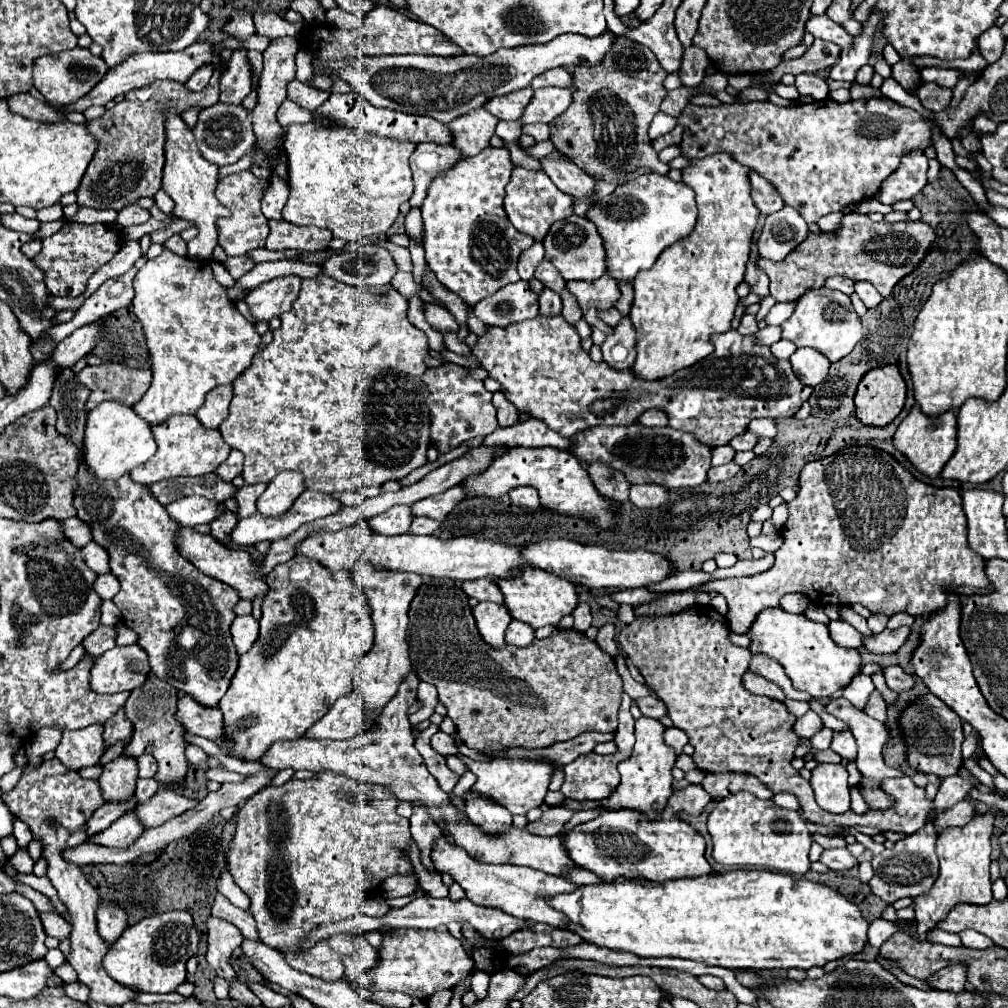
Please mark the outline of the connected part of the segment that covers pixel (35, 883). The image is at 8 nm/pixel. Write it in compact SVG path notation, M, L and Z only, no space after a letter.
M19 874L19 878L17 878L19 882L23 882L23 884L29 884L31 888L35 888L35 890L39 890L41 894L45 894L47 898L49 898L49 902L53 904L53 908L55 908L55 912L59 912L59 914L67 914L68 910L66 906L63 906L63 902L59 900L59 896L57 896L57 890L53 888L53 884L43 876L43 878L37 878L35 874Z

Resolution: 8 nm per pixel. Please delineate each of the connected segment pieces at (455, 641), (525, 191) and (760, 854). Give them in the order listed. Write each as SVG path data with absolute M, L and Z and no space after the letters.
M425 576L409 608L407 644L417 676L439 688L439 702L447 708L447 718L453 720L461 742L469 748L481 752L501 752L505 748L531 750L571 740L583 732L617 730L617 712L623 696L621 676L615 660L583 632L555 630L551 636L535 640L525 648L487 646L479 634L471 632L471 606L457 582Z
M515 166L511 184L507 186L505 212L507 212L511 224L513 224L517 230L521 230L521 232L533 236L535 242L541 242L553 222L563 220L565 216L573 214L573 198L571 198L571 196L565 196L565 194L549 180L549 176L545 176L545 172L529 172L529 170L523 170L523 168Z
M737 792L715 804L707 818L713 838L713 858L727 866L761 866L783 874L803 876L809 870L811 834L799 812L779 808L773 800L759 800L749 792Z

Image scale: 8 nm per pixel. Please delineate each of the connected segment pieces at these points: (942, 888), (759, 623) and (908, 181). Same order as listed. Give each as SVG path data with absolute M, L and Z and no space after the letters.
M977 814L967 826L961 828L945 828L937 838L937 858L941 862L939 876L929 892L915 898L913 910L917 920L917 934L915 926L909 928L909 936L917 938L919 942L927 942L927 932L931 942L941 942L947 946L963 946L959 934L951 934L945 930L937 930L937 924L947 918L947 914L957 904L989 904L991 902L991 878L989 878L989 864L991 864L991 834L993 834L993 820L995 814Z
M779 606L761 612L749 630L751 652L763 652L777 660L791 678L795 690L805 690L813 698L831 698L861 672L861 654L855 648L837 646L825 624L811 622L803 614L787 614Z
M909 152L909 156L901 160L897 172L881 184L875 200L891 206L899 200L913 198L927 184L927 168L929 160L923 152Z

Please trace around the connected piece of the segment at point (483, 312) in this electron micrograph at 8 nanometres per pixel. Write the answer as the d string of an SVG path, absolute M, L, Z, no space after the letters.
M519 280L515 284L507 284L501 288L501 292L495 292L493 296L477 302L473 310L483 324L507 326L511 322L535 318L539 314L539 302L529 282Z

